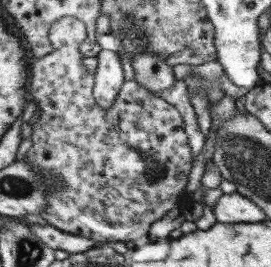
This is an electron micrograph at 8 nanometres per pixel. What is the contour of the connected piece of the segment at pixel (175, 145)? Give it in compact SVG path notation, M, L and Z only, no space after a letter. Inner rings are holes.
M66 17L60 19L60 21L54 23L53 29L50 31L50 41L54 45L54 52L41 58L34 59L34 65L32 65L32 81L30 81L30 93L32 93L32 99L36 103L40 103L39 109L40 117L37 122L32 125L31 141L33 142L32 149L27 153L28 163L34 163L38 167L42 167L44 171L49 171L52 174L59 175L59 182L61 177L64 177L66 189L56 189L52 195L48 197L48 207L45 209L45 213L42 213L41 217L48 221L48 223L56 223L58 228L62 228L64 231L73 233L74 235L81 235L82 237L88 237L96 240L98 243L109 241L121 241L132 242L135 239L144 237L151 231L151 225L154 222L164 218L168 212L176 207L184 207L190 202L188 200L188 193L186 193L186 186L190 182L190 174L193 168L194 156L192 156L192 147L188 143L188 135L184 131L184 121L182 121L182 115L180 111L164 101L162 97L156 97L146 90L140 83L135 80L126 81L125 86L122 87L121 93L118 94L118 99L114 102L114 106L110 110L106 110L105 107L98 105L97 95L94 95L95 89L95 73L90 71L90 68L86 67L86 63L82 62L83 42L87 39L87 27L83 21L76 19L76 17Z

